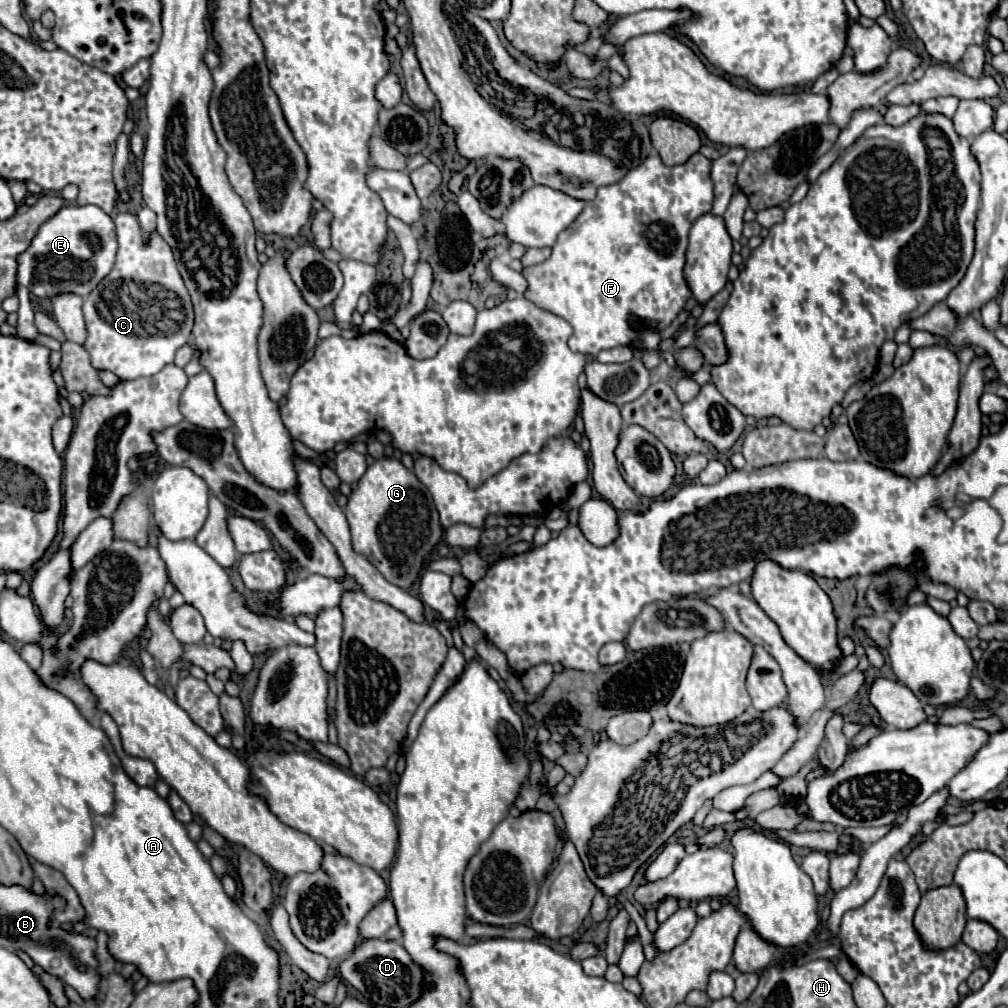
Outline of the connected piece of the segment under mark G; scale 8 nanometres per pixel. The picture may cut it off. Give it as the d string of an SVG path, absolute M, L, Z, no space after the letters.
M393 457L369 465L345 505L345 517L351 527L353 549L365 555L389 583L405 591L419 579L425 559L443 539L443 527L427 487Z

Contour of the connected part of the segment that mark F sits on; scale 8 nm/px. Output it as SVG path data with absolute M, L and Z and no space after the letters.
M657 153L649 155L639 167L635 167L633 171L629 171L619 183L615 185L609 185L609 187L601 187L601 191L597 191L597 197L593 201L587 201L581 215L573 221L573 225L569 229L565 229L557 243L553 245L553 253L551 257L541 263L541 265L535 265L535 267L525 267L523 271L523 277L529 281L529 289L525 293L525 297L529 301L533 301L535 305L539 305L541 309L547 309L563 319L569 321L569 325L573 327L573 335L569 339L569 347L573 351L579 351L579 353L585 353L585 355L597 355L599 351L603 349L613 349L613 347L619 347L619 345L629 345L639 333L637 333L637 325L631 325L629 323L629 315L637 315L639 319L651 319L651 321L659 321L659 329L667 327L685 307L685 301L691 297L691 291L683 279L683 265L685 265L685 249L687 249L687 233L693 225L695 219L699 219L701 215L709 213L711 211L711 205L713 205L713 181L709 177L709 171L711 171L711 161L707 157L703 157L701 153L695 153L689 157L689 161L685 161L683 165L675 165L675 167L667 167L663 165L661 157Z

